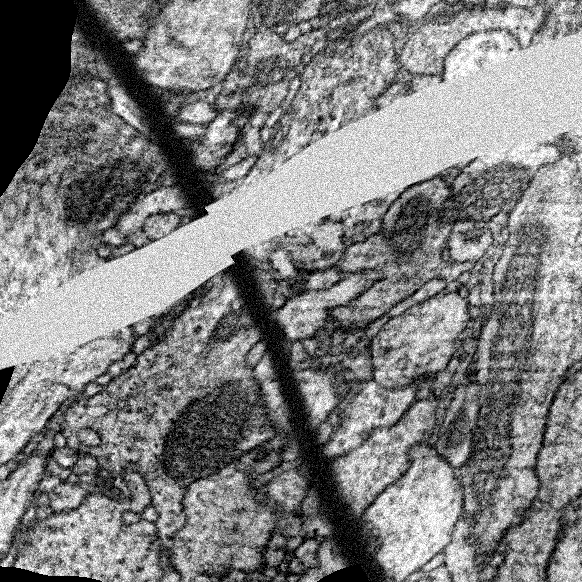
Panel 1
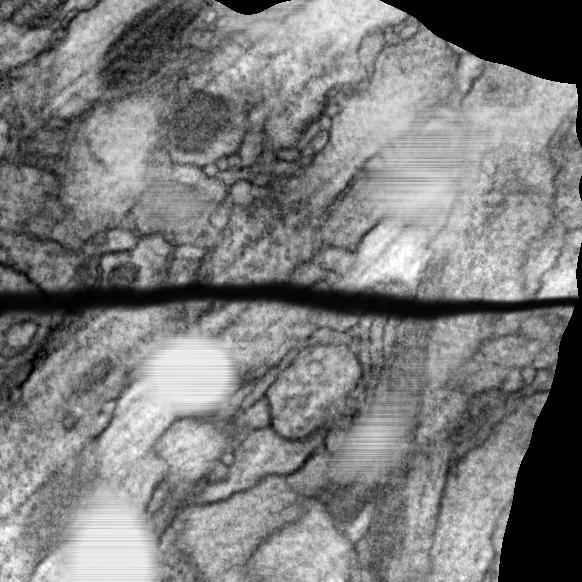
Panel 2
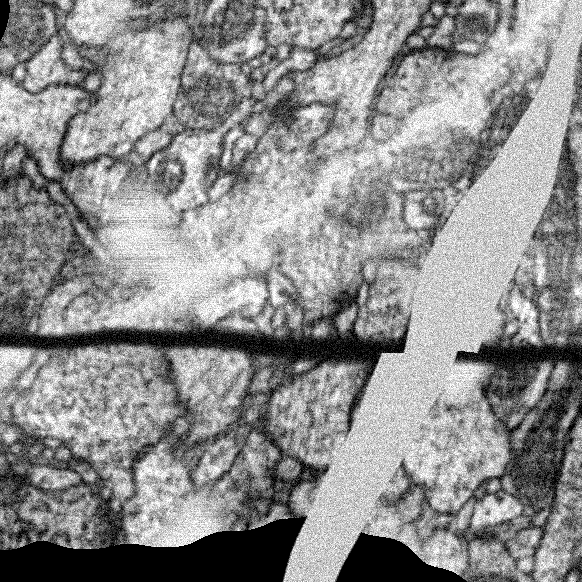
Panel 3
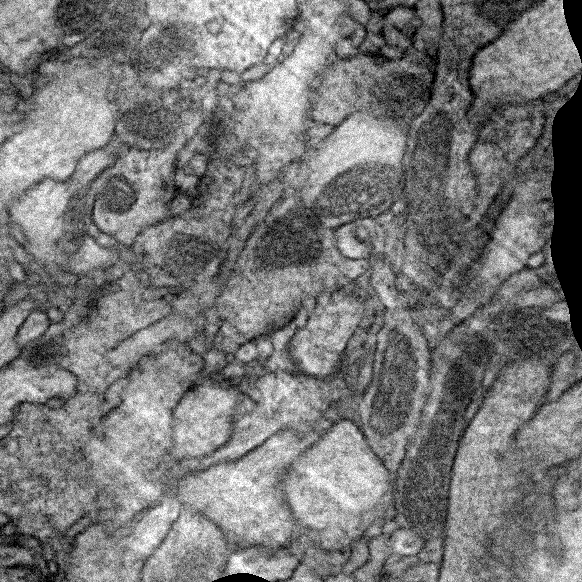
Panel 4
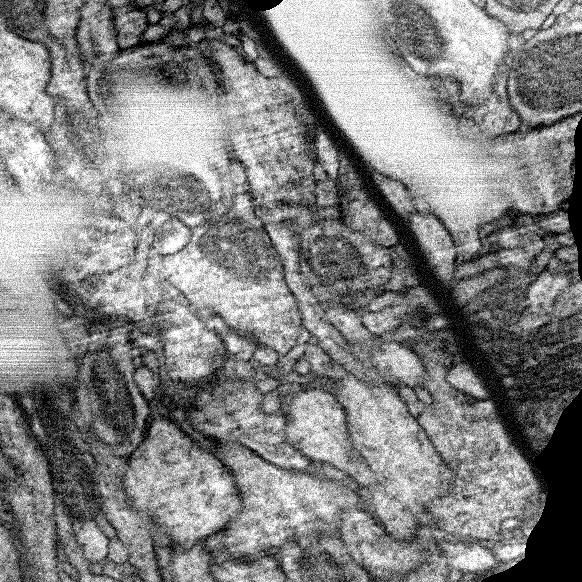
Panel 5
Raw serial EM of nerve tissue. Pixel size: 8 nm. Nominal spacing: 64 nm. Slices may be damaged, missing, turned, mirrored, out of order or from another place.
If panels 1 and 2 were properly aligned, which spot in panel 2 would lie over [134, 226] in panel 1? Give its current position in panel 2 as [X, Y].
[0, 338]

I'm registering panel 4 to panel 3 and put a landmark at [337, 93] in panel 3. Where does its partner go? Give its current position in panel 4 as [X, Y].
[274, 109]

